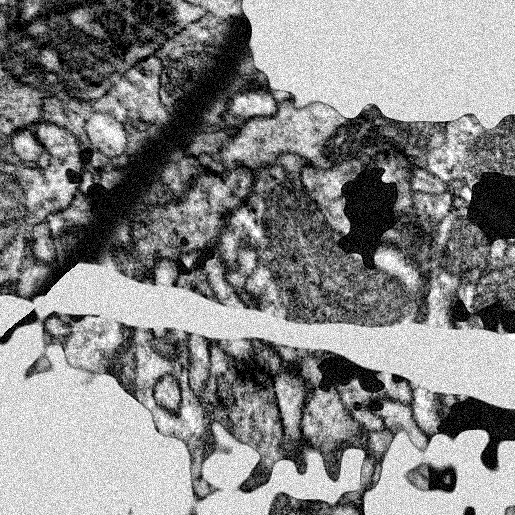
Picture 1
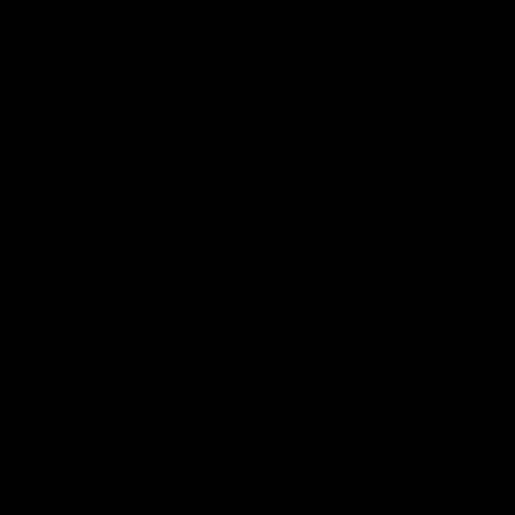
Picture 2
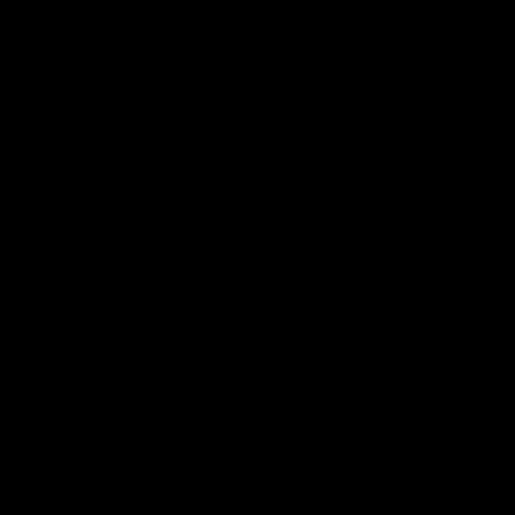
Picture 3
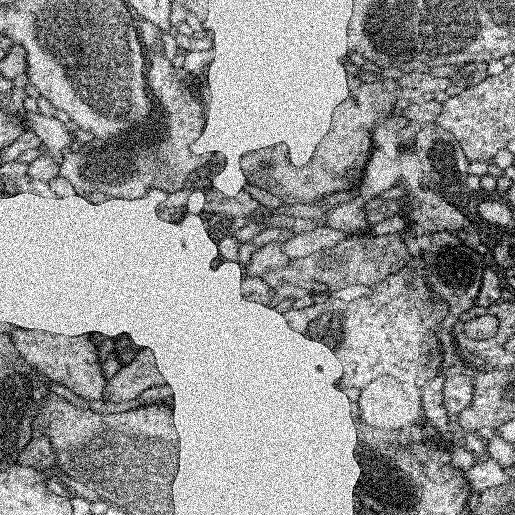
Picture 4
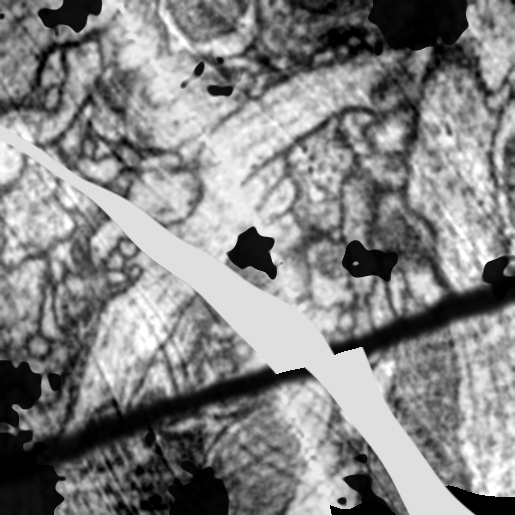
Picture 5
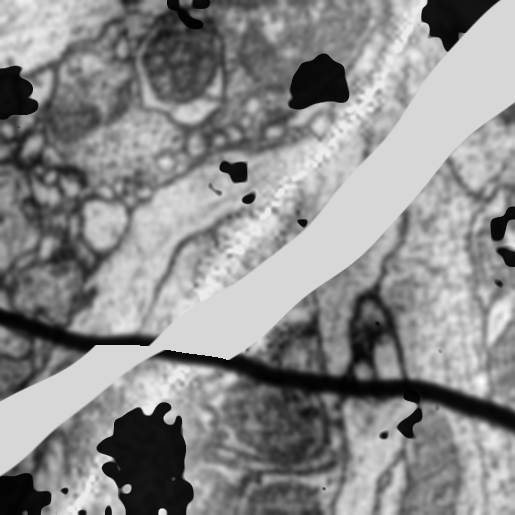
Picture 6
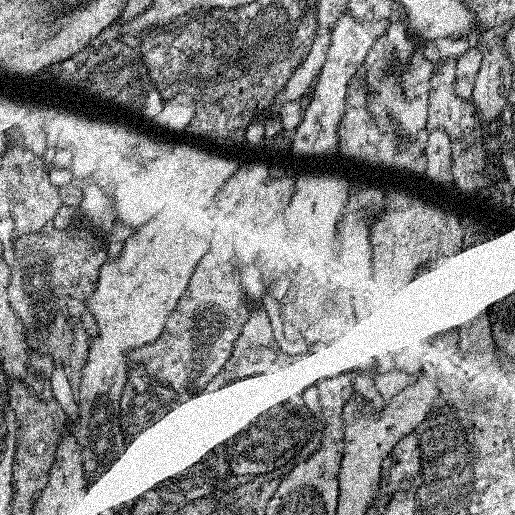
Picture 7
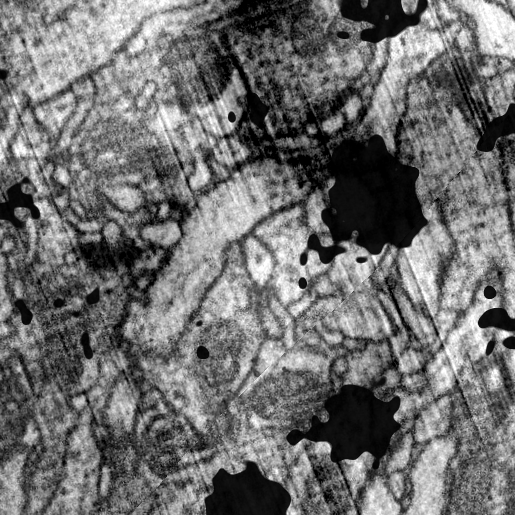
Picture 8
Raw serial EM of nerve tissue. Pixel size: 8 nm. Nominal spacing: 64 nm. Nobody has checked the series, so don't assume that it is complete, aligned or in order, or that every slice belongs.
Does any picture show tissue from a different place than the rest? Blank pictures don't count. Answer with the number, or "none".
4

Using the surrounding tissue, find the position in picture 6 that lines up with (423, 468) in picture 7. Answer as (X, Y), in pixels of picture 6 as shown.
(415, 483)

